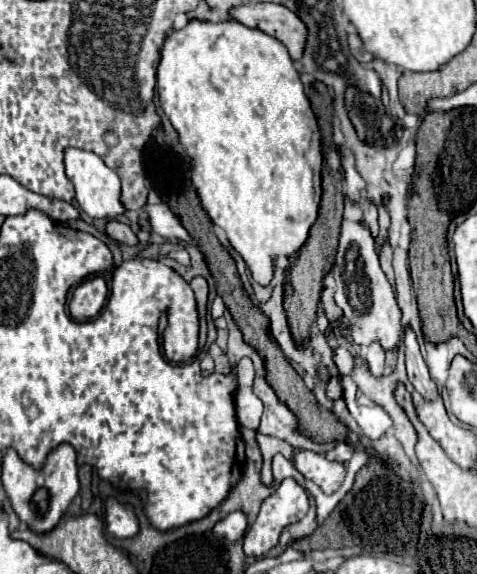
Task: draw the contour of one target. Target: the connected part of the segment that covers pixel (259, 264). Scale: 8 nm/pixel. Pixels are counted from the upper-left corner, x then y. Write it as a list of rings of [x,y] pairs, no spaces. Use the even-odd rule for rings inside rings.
[[[190,19],[184,29],[178,29],[178,31],[172,31],[170,35],[166,35],[166,41],[160,51],[160,65],[158,65],[158,95],[162,101],[164,113],[172,121],[174,129],[180,135],[180,143],[184,145],[186,153],[192,159],[192,183],[198,191],[198,197],[200,197],[204,209],[208,211],[210,219],[224,231],[228,243],[244,257],[246,265],[250,267],[252,277],[260,285],[268,285],[268,281],[272,279],[272,269],[274,269],[276,257],[278,255],[292,257],[306,241],[308,229],[316,221],[318,203],[320,203],[320,171],[322,171],[320,129],[318,129],[318,121],[312,113],[310,101],[304,93],[304,85],[292,65],[292,59],[290,59],[286,47],[278,39],[274,39],[258,29],[250,29],[238,21],[210,23],[210,21]]]

